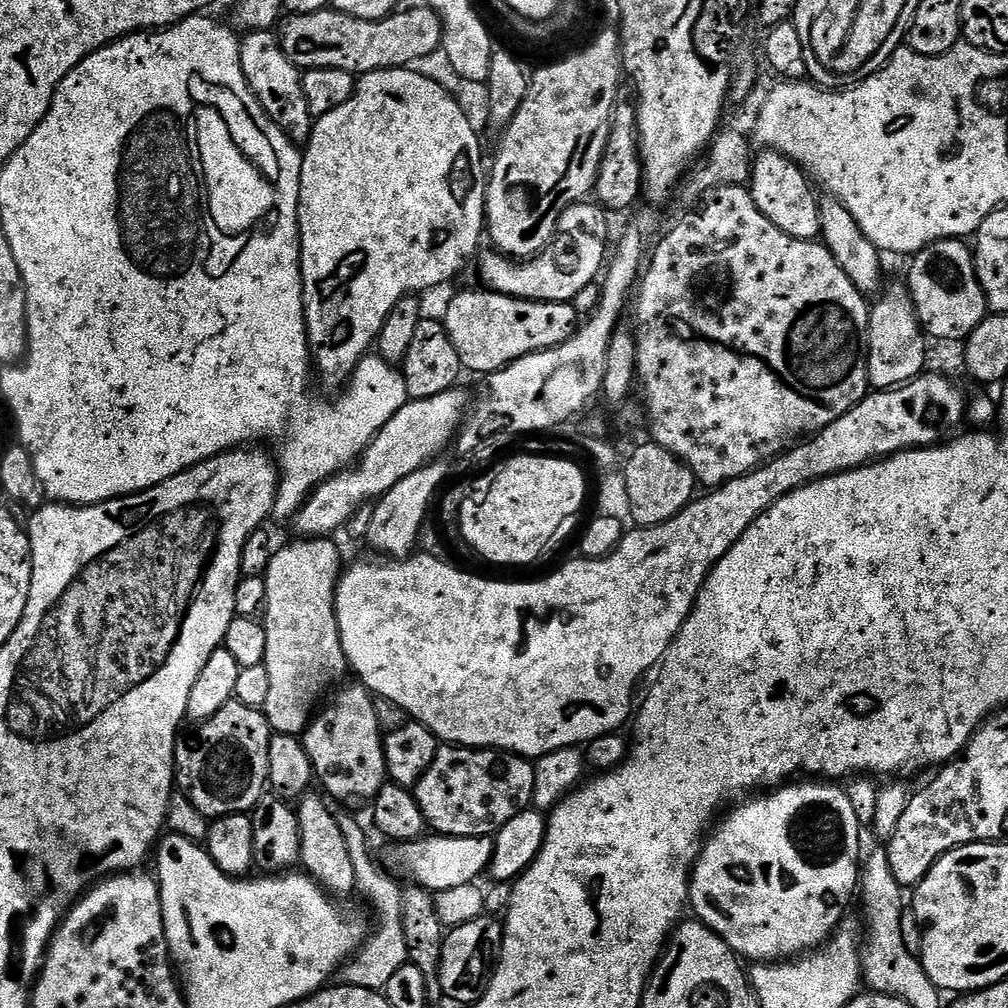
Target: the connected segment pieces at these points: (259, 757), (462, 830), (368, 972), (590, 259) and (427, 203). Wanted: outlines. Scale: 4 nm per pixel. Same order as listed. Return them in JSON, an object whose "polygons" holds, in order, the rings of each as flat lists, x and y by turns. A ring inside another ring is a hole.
{"polygons":[[[233,698,222,706,222,710,218,710,218,714,214,714,214,718,203,721,197,728,200,729,189,740,180,738,176,741,176,784,179,791,202,815,209,818,229,816,235,812,251,813,266,794,270,742,274,735,263,711]],[[440,746,434,762,416,783,414,795,427,827,441,836,492,836,510,818,529,811,534,794,535,763,495,748]],[[336,812,338,826,342,826,342,838,346,838,346,846,350,849,350,858,354,861,354,878,357,889,362,893,368,892,372,899,372,908,376,911,376,933,369,935,360,945,355,956,351,957,339,969,341,981,350,986,358,986,366,990,379,992,384,989,386,982,403,964,409,963,406,950,406,934,402,930,402,898,404,893,401,885,379,863,372,861,372,848,368,845,368,836,364,828,348,812]],[[592,203,592,204,588,204],[599,203,572,204,562,214,558,235,543,252,519,261,499,250,488,250,480,260,480,280,489,292,519,300,566,304,575,301,605,271,610,256,608,216]],[[409,66,406,68,387,68,386,70,378,70,377,72,365,72,357,79,356,91,352,93,351,100,347,100,342,106,338,106,338,110,330,110,328,116,319,117,318,122,313,123,312,138,310,146,305,147,302,152,300,161,300,197,298,198,298,226,300,227,300,269,302,270,302,282,304,283,304,321,308,327,308,338,312,349,312,359,318,365,318,376,324,380,328,380,328,384,332,388,336,388,340,383,343,385,346,380,346,374,351,373,355,365,359,364,361,359,369,355,368,340,376,342,379,338,380,331,383,328,385,316,388,316,392,308,396,306,400,299,409,294,424,294,431,284,444,284,448,280,448,276,452,276,456,272,456,268,460,268,464,264,464,260,468,260,472,256,472,251,480,244,480,236,482,240,482,176,480,180,480,136,476,132,472,132,472,120,468,116,464,116,464,112,460,108,456,108,456,104,452,100,448,100,448,96,444,92,440,92,440,88,436,84,432,84,432,80,428,76,416,76,417,69]]]}

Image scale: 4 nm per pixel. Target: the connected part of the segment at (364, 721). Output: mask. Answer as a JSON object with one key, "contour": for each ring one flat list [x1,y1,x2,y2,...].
{"contour":[[352,682,349,688,343,688,341,687,327,701,328,705,325,703,313,715,312,723,304,729,302,733,304,749,306,754,310,754,312,771,318,784,321,784,319,787,333,801,371,802,383,790,388,780,388,767,384,753,386,732,385,729,380,729,380,716,376,713,377,701,373,693,359,682]]}

